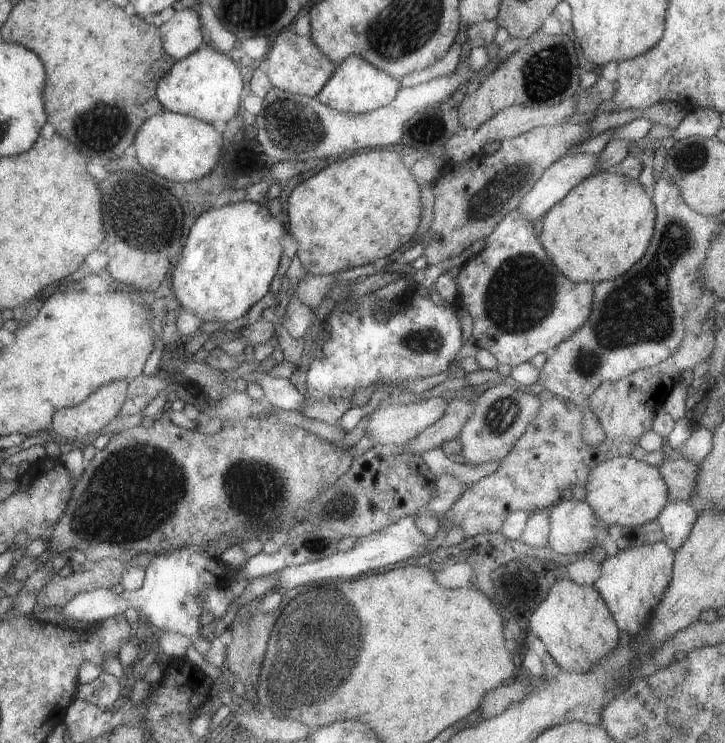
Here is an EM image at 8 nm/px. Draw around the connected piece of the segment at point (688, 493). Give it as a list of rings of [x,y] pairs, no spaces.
[[[668,439],[660,448],[663,452],[663,464],[657,467],[665,486],[667,486],[667,498],[669,501],[691,501],[693,494],[697,494],[695,480],[697,480],[698,464],[685,460],[680,455],[678,447],[672,448]]]

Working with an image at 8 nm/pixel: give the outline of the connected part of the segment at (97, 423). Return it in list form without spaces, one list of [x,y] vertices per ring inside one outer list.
[[[116,380],[99,386],[93,394],[90,394],[79,404],[72,407],[63,407],[52,413],[50,422],[50,432],[59,442],[73,443],[76,438],[85,438],[89,434],[99,432],[107,422],[111,422],[121,409],[125,400],[125,389],[128,385],[126,380]]]

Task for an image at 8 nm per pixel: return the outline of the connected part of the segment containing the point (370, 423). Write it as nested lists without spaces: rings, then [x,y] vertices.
[[[440,396],[409,404],[383,404],[365,418],[364,434],[371,444],[405,444],[435,424],[447,408]]]

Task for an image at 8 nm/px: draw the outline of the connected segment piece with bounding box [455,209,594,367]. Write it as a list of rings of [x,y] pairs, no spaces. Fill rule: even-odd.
[[[516,209],[505,214],[493,232],[483,240],[483,248],[462,264],[456,276],[459,291],[455,303],[463,304],[471,317],[472,336],[476,346],[490,352],[498,364],[507,364],[510,367],[525,363],[539,352],[552,351],[559,342],[569,338],[587,322],[593,304],[594,284],[575,284],[567,280],[549,260],[533,228],[533,222],[523,220]]]

